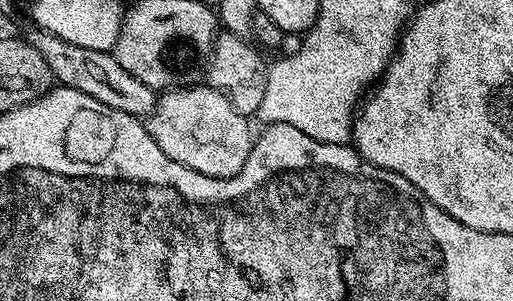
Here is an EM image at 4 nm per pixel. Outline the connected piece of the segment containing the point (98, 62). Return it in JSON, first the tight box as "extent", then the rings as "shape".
{"extent":[25,27,157,118],"shape":[[[38,27],[30,30],[29,33],[25,33],[25,40],[46,59],[53,79],[61,87],[81,90],[84,94],[97,98],[103,105],[122,110],[123,113],[129,113],[137,118],[147,117],[156,108],[157,91],[123,69],[113,53],[76,46]]]}

